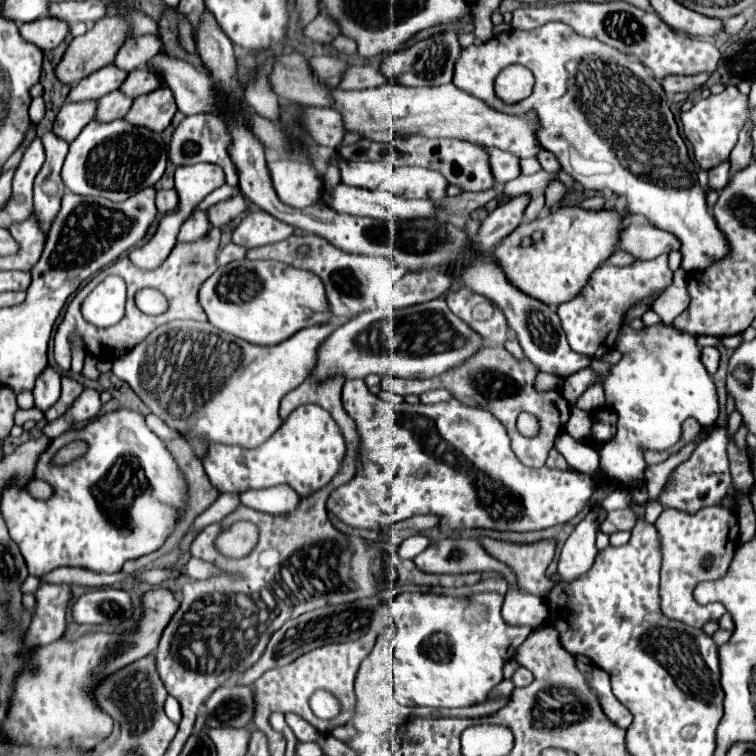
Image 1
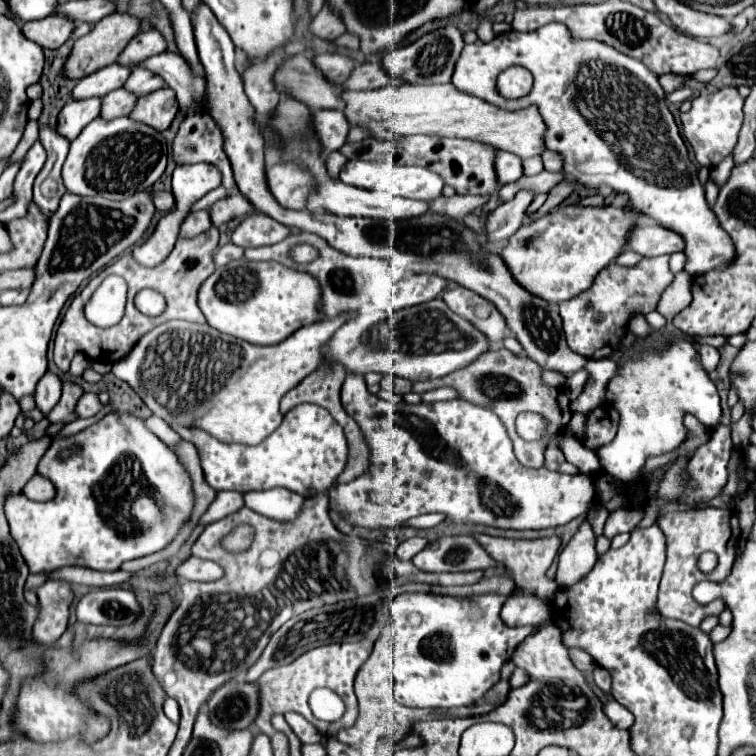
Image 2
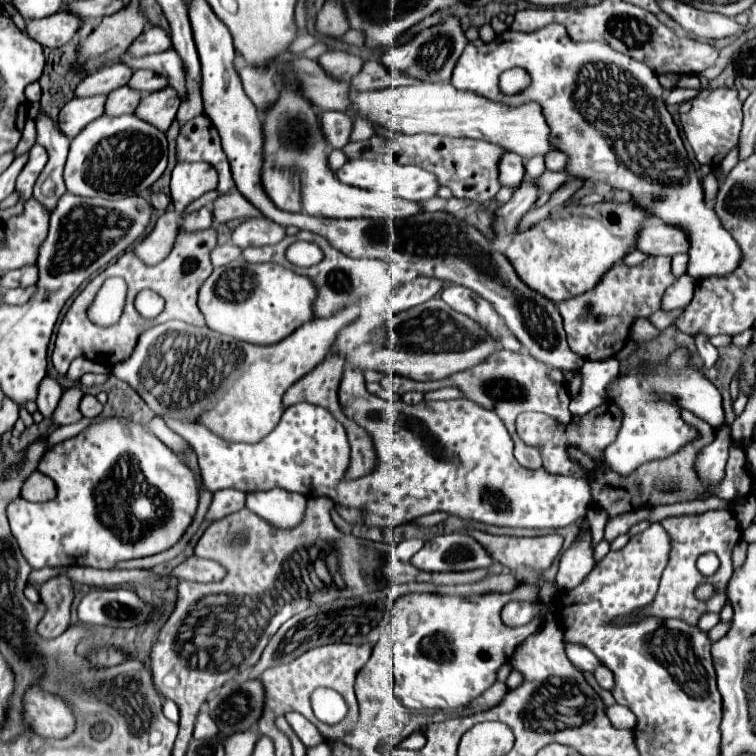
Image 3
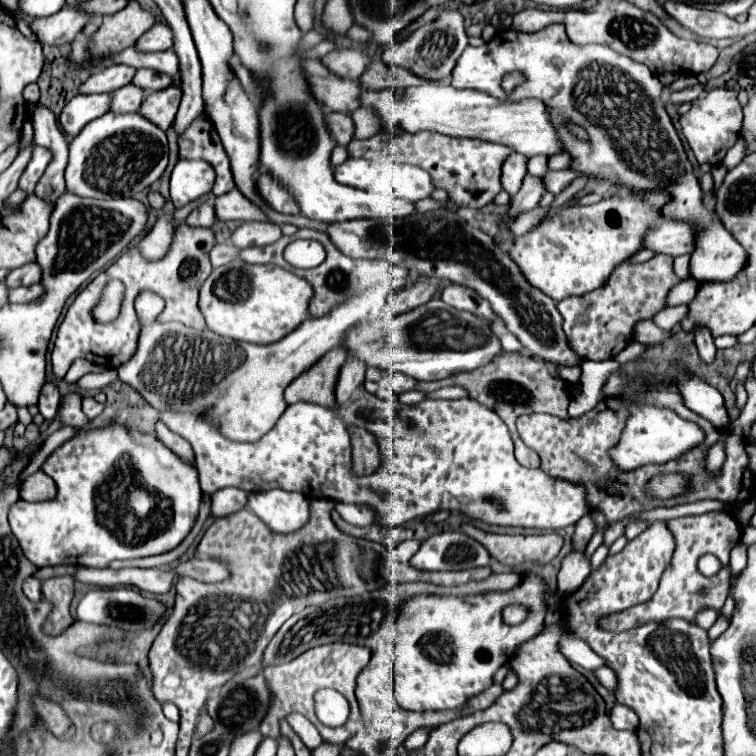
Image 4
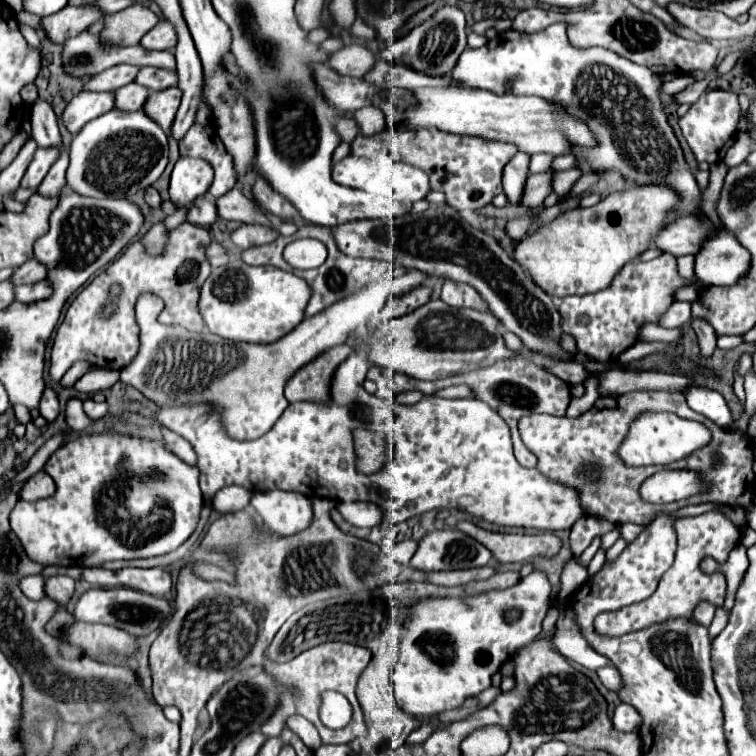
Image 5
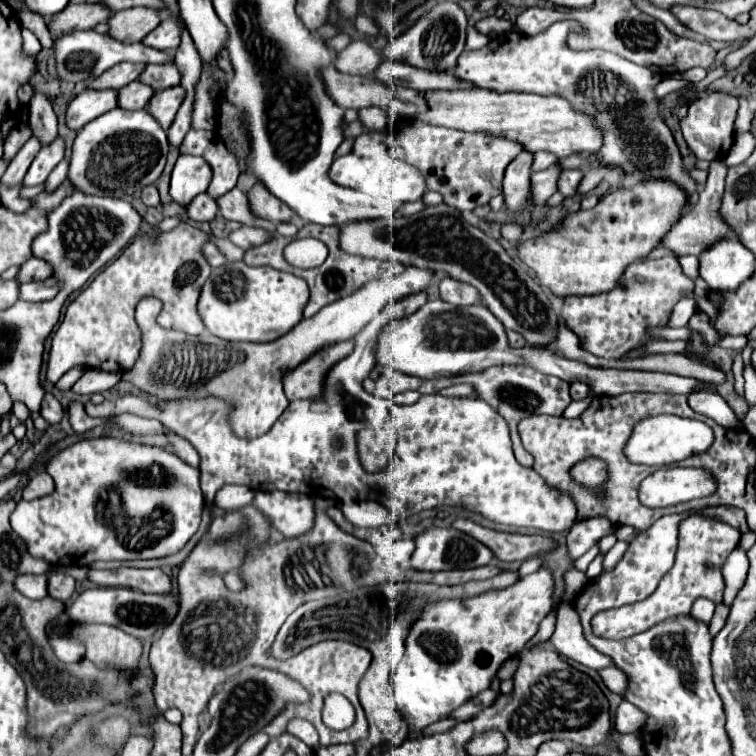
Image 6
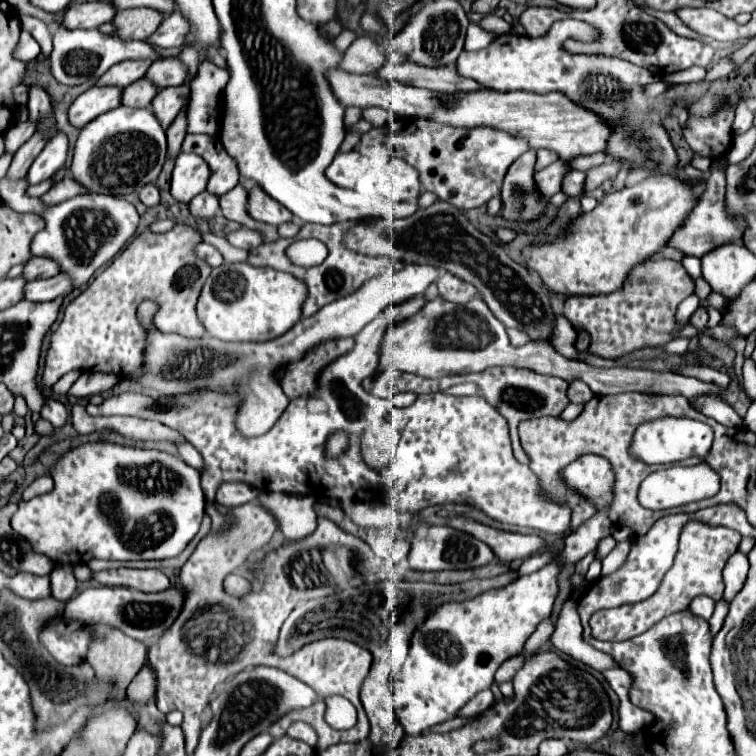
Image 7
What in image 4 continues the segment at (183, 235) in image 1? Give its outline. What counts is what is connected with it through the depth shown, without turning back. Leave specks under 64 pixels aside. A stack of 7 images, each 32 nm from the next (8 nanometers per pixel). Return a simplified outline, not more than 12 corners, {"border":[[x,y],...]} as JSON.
{"border":[[212,202],[194,208],[186,224],[210,228],[216,220]]}

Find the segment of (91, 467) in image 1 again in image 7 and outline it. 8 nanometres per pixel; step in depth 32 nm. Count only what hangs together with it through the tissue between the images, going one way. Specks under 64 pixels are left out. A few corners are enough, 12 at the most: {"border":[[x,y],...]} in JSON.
{"border":[[110,442],[70,450],[12,528],[55,563],[174,558],[200,472]]}

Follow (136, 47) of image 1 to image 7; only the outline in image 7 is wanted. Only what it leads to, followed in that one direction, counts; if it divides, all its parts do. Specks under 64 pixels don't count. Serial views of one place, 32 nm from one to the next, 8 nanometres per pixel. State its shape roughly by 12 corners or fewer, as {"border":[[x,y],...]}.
{"border":[[180,10],[162,20],[148,42],[160,48],[180,48],[192,26]]}

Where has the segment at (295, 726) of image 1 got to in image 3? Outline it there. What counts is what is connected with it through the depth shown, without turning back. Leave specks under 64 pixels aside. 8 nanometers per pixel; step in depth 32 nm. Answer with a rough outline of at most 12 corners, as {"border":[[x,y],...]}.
{"border":[[286,714],[288,724],[306,746],[324,738],[304,716]]}

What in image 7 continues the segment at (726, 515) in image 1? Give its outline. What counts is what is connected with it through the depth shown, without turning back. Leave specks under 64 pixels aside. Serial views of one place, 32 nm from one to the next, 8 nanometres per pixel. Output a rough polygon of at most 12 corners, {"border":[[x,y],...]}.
{"border":[[686,524],[674,566],[652,598],[600,610],[592,636],[620,642],[694,596],[720,600],[742,536]]}

